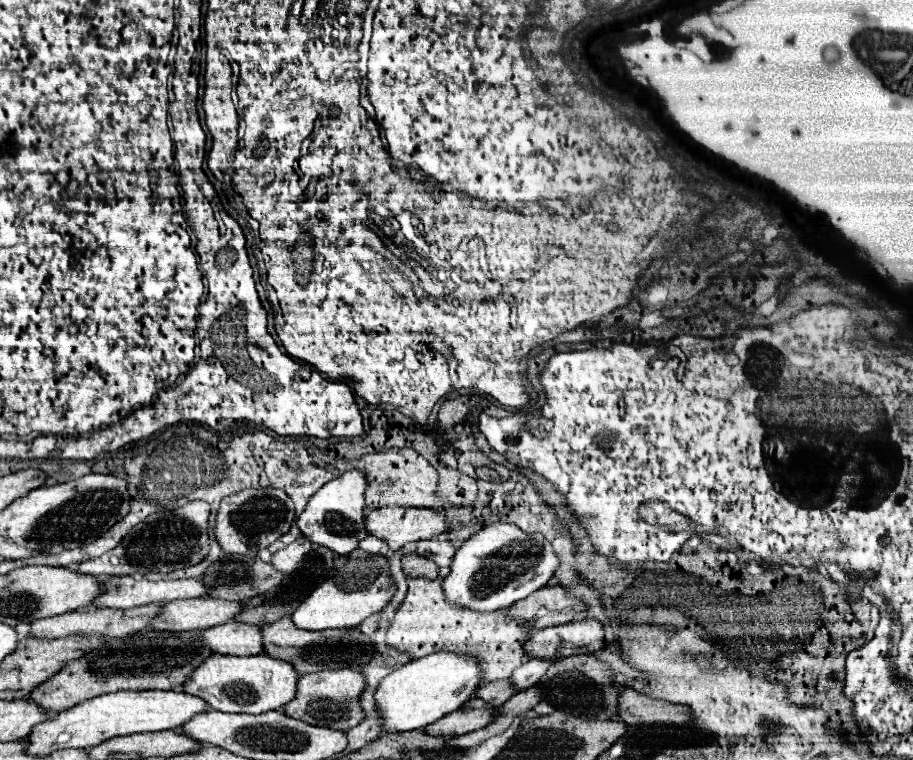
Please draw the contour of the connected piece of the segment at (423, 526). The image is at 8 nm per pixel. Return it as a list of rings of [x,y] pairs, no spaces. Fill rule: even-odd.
[[[383,506],[365,516],[367,534],[387,542],[391,550],[399,550],[409,542],[439,536],[445,528],[445,516],[425,508]]]

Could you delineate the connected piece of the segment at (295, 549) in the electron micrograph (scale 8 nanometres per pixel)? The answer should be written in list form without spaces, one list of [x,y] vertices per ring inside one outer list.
[[[299,536],[293,544],[289,544],[289,546],[281,548],[281,550],[277,550],[277,552],[271,556],[273,568],[279,568],[279,572],[285,572],[285,574],[293,572],[293,570],[299,566],[299,562],[303,560],[303,556],[311,550],[311,546],[313,546],[313,544],[311,544],[305,536]]]

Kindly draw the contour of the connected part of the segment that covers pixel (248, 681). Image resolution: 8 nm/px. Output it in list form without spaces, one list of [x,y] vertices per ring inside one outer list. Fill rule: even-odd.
[[[267,654],[261,656],[211,656],[185,680],[183,692],[203,698],[213,710],[221,712],[245,712],[261,714],[267,710],[279,710],[295,698],[297,672],[291,664],[275,660]]]

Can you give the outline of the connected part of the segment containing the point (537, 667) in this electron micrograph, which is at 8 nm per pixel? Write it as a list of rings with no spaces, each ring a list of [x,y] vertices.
[[[531,658],[527,660],[525,664],[521,664],[517,668],[517,672],[513,672],[511,676],[511,682],[517,690],[525,690],[525,688],[531,688],[539,682],[539,678],[547,672],[551,660],[541,660],[541,658]]]

